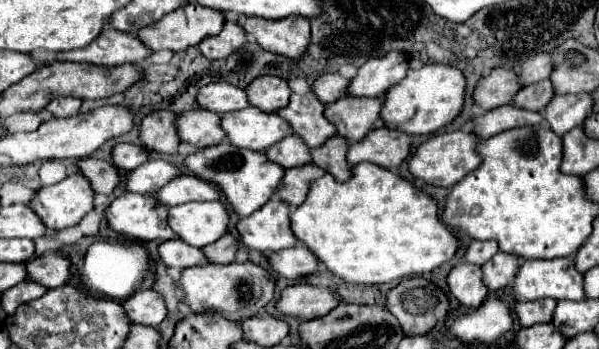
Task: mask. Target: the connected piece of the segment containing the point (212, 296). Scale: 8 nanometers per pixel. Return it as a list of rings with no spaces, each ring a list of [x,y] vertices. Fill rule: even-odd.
[[[205,263],[197,267],[187,267],[181,273],[179,287],[185,291],[185,301],[191,305],[195,313],[217,313],[231,321],[243,321],[259,313],[275,293],[275,279],[273,275],[255,265],[255,263]]]

